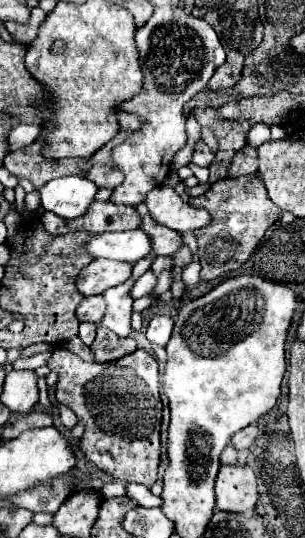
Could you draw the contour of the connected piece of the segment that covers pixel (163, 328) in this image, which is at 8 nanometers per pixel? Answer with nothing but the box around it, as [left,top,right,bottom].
[147,316,173,346]

